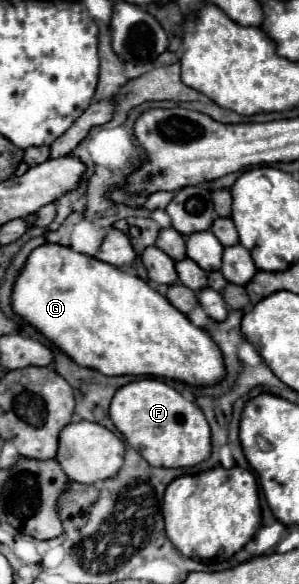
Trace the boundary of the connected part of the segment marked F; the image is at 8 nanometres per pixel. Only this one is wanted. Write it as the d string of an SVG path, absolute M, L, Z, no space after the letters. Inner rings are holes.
M139 379L119 387L113 395L109 417L149 465L193 467L211 455L211 429L203 411L159 379Z

